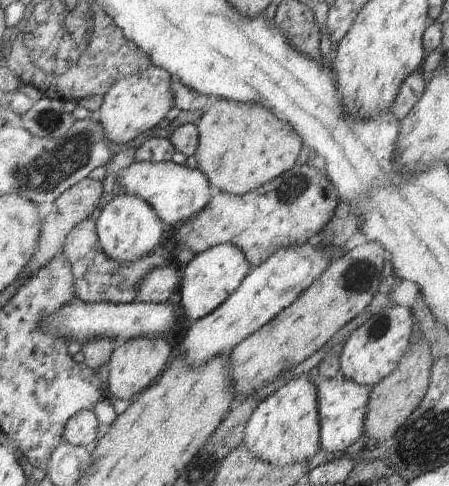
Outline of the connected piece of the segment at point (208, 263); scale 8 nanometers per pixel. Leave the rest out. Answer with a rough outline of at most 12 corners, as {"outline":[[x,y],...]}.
{"outline":[[219,244],[180,271],[180,306],[195,323],[220,306],[252,267]]}

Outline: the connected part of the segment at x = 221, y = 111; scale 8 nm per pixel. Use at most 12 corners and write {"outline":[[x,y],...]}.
{"outline":[[217,99],[197,121],[197,168],[243,195],[304,146],[260,104]]}

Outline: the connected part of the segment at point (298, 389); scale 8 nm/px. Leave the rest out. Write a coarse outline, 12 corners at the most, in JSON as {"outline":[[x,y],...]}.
{"outline":[[315,384],[263,398],[243,445],[260,460],[310,462],[321,448]]}

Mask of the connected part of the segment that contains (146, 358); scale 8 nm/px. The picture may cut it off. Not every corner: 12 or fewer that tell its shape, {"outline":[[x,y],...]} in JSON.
{"outline":[[160,336],[119,342],[106,395],[133,400],[163,373],[172,352]]}

